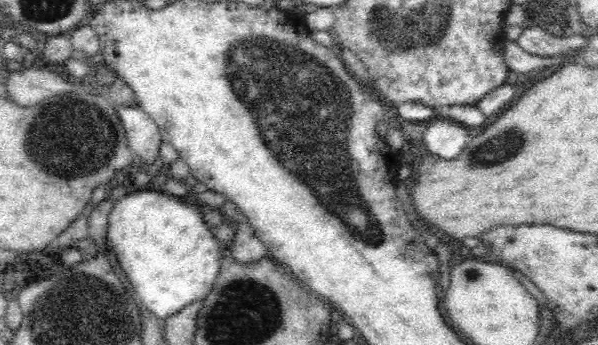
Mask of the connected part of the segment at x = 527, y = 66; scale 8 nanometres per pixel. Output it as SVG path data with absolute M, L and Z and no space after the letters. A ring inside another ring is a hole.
M504 40L503 42L504 62L507 64L509 71L518 73L529 73L541 67L549 67L549 65L561 66L561 63L568 64L570 59L565 56L555 56L552 58L545 58L537 55L531 55L517 44L515 41Z

